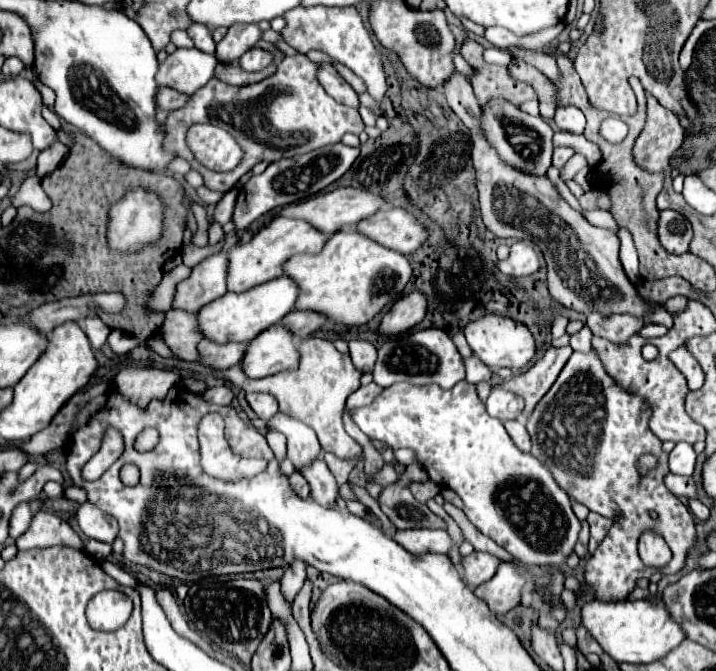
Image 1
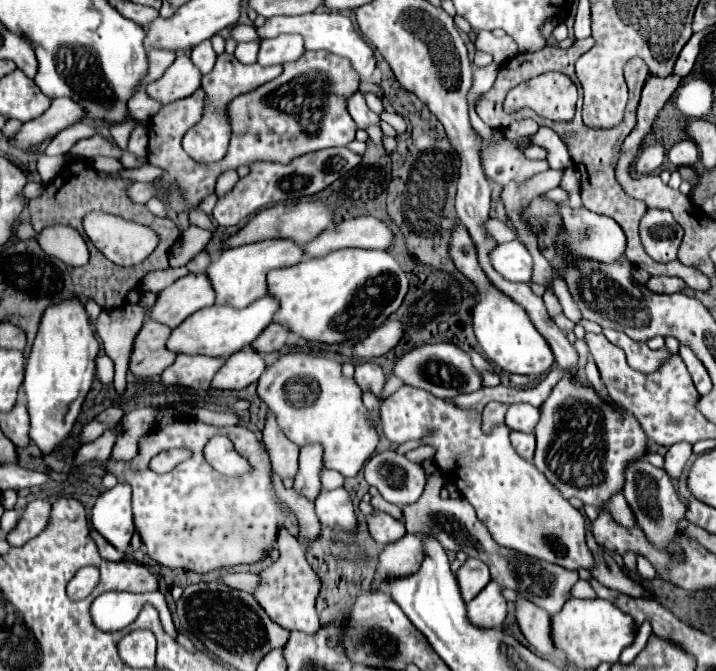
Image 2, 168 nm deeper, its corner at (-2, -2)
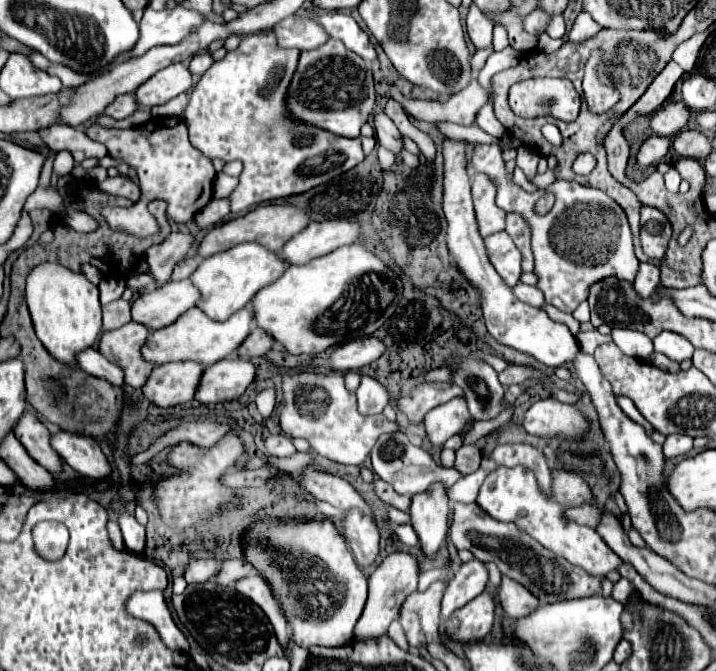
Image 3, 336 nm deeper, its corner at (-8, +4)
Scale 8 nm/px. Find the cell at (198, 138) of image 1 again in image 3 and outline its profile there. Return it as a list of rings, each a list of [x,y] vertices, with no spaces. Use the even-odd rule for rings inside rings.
[[[274,30],[264,34],[246,36],[242,38],[240,46],[228,52],[222,60],[214,62],[210,70],[198,80],[198,84],[190,92],[190,104],[182,114],[182,120],[188,124],[190,142],[208,158],[222,158],[222,160],[240,160],[244,170],[240,174],[240,184],[230,194],[232,214],[242,214],[244,208],[286,198],[292,194],[302,194],[322,182],[328,182],[340,172],[354,168],[362,158],[360,138],[342,138],[330,134],[328,130],[318,130],[314,126],[306,126],[306,122],[286,122],[286,86],[290,86],[290,78],[298,66],[300,50],[282,50],[274,38]],[[316,160],[318,168],[322,166],[322,174],[316,174]]]

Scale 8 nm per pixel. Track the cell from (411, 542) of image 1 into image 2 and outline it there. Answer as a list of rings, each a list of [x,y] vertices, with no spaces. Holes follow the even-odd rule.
[[[406,534],[400,540],[384,546],[378,560],[378,570],[374,578],[374,588],[378,588],[382,582],[390,576],[408,576],[416,572],[424,560],[424,540],[422,534]]]

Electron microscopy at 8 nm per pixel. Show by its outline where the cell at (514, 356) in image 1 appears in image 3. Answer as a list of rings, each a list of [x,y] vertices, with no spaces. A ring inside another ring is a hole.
[[[446,138],[442,140],[442,154],[444,154],[444,216],[448,220],[448,250],[458,264],[458,268],[464,272],[466,280],[472,282],[474,286],[480,288],[482,296],[482,310],[484,310],[484,320],[488,332],[504,346],[516,348],[520,352],[526,352],[534,356],[538,362],[544,366],[562,366],[574,360],[574,354],[580,352],[578,340],[570,334],[570,330],[564,324],[558,324],[548,318],[548,314],[540,308],[528,306],[520,302],[514,294],[512,288],[506,286],[496,270],[492,268],[486,250],[484,250],[484,240],[478,234],[478,224],[472,208],[472,196],[470,196],[470,174],[468,174],[468,164],[466,164],[466,140],[454,140]]]

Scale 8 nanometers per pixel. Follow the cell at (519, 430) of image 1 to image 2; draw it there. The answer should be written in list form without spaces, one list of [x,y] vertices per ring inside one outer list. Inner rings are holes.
[[[516,432],[516,434],[512,434],[512,444],[514,444],[516,452],[524,460],[532,462],[532,456],[534,456],[534,434],[520,434],[520,432]]]

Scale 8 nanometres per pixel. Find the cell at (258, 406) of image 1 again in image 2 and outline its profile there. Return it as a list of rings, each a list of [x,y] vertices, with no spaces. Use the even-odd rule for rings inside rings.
[[[270,410],[266,412],[266,426],[262,430],[262,440],[270,454],[274,472],[282,478],[284,476],[294,478],[298,472],[298,450],[300,448],[284,436],[282,428],[276,424],[276,416]]]

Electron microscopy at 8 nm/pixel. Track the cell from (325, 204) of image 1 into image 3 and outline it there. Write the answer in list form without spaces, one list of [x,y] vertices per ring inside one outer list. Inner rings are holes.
[[[266,204],[266,206],[258,206],[256,210],[248,212],[246,216],[238,216],[234,220],[228,220],[228,222],[222,222],[218,226],[214,226],[204,238],[202,242],[198,244],[198,250],[196,254],[200,258],[206,258],[206,256],[214,256],[218,252],[224,252],[228,248],[234,248],[236,244],[242,244],[242,242],[258,242],[260,246],[266,246],[268,250],[274,250],[274,252],[280,252],[282,246],[294,236],[298,234],[298,230],[306,228],[308,226],[308,216],[304,210],[298,210],[294,206],[274,206],[274,204]]]

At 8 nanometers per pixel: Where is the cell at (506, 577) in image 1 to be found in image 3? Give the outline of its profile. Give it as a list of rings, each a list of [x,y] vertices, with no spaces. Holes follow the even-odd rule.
[[[482,592],[478,598],[470,600],[464,608],[456,610],[446,622],[446,636],[458,644],[476,642],[490,634],[494,624],[494,600],[488,592]],[[452,618],[460,624],[454,628]]]

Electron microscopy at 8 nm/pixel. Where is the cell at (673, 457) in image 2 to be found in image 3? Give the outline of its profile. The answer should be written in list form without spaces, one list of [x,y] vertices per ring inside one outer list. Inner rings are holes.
[[[670,434],[670,436],[666,436],[666,442],[664,442],[664,456],[666,458],[684,456],[690,448],[692,448],[692,438],[690,436],[686,436],[686,434]]]

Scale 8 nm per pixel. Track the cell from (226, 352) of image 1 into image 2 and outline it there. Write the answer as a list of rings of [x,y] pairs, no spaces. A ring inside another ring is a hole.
[[[180,354],[172,366],[162,372],[164,384],[184,384],[192,388],[210,388],[212,378],[224,364],[224,358],[212,358],[204,354]]]

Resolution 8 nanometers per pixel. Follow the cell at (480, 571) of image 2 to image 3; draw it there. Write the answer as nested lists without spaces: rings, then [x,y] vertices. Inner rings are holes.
[[[474,558],[472,562],[462,564],[446,588],[440,616],[448,618],[454,610],[466,606],[470,600],[474,600],[478,594],[484,592],[486,584],[488,584],[488,572],[480,560]]]

